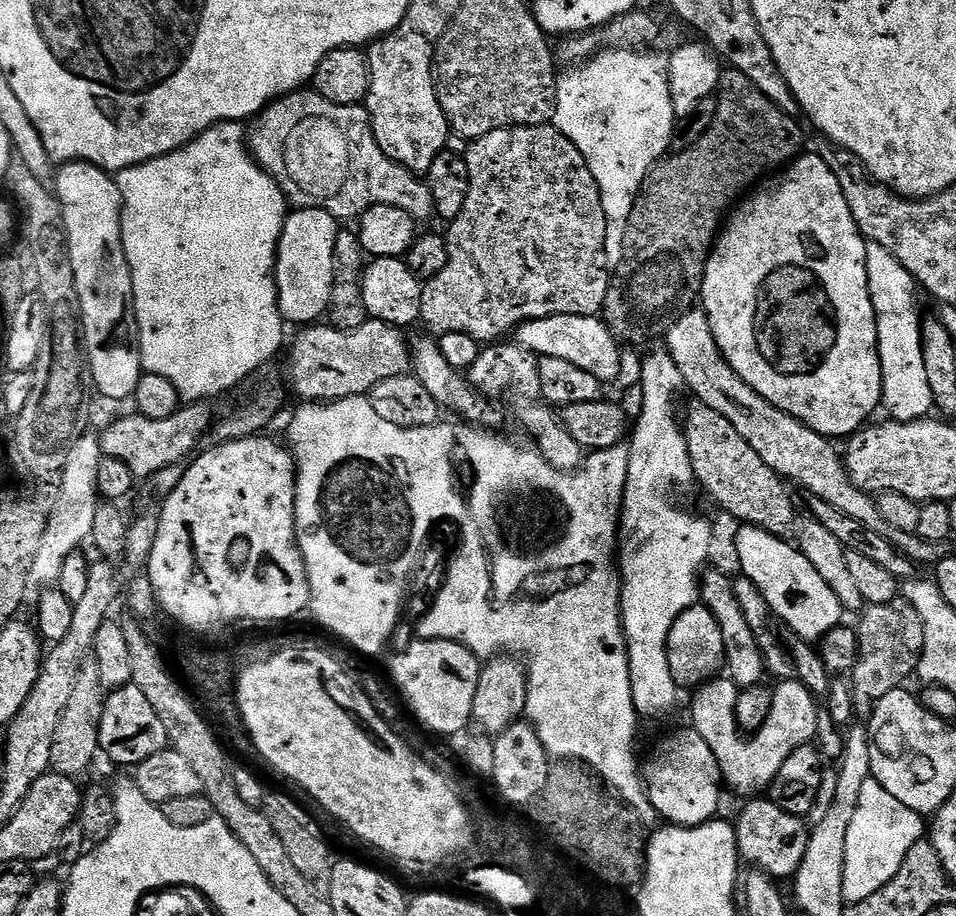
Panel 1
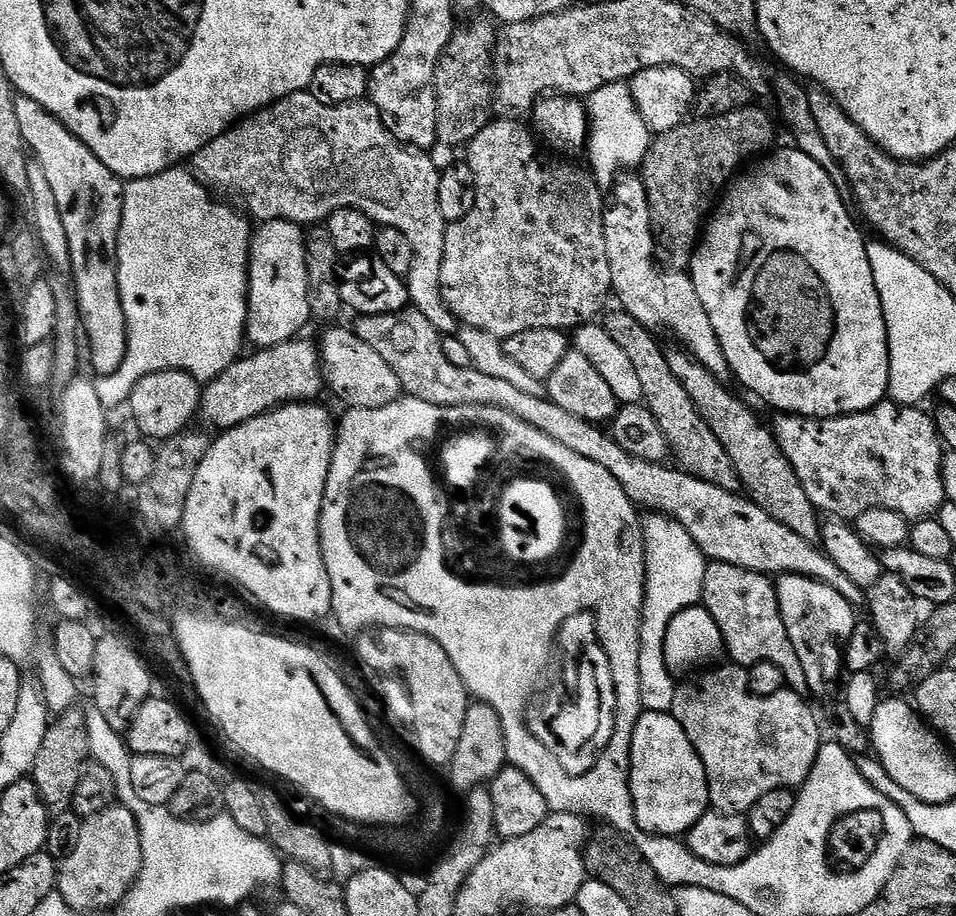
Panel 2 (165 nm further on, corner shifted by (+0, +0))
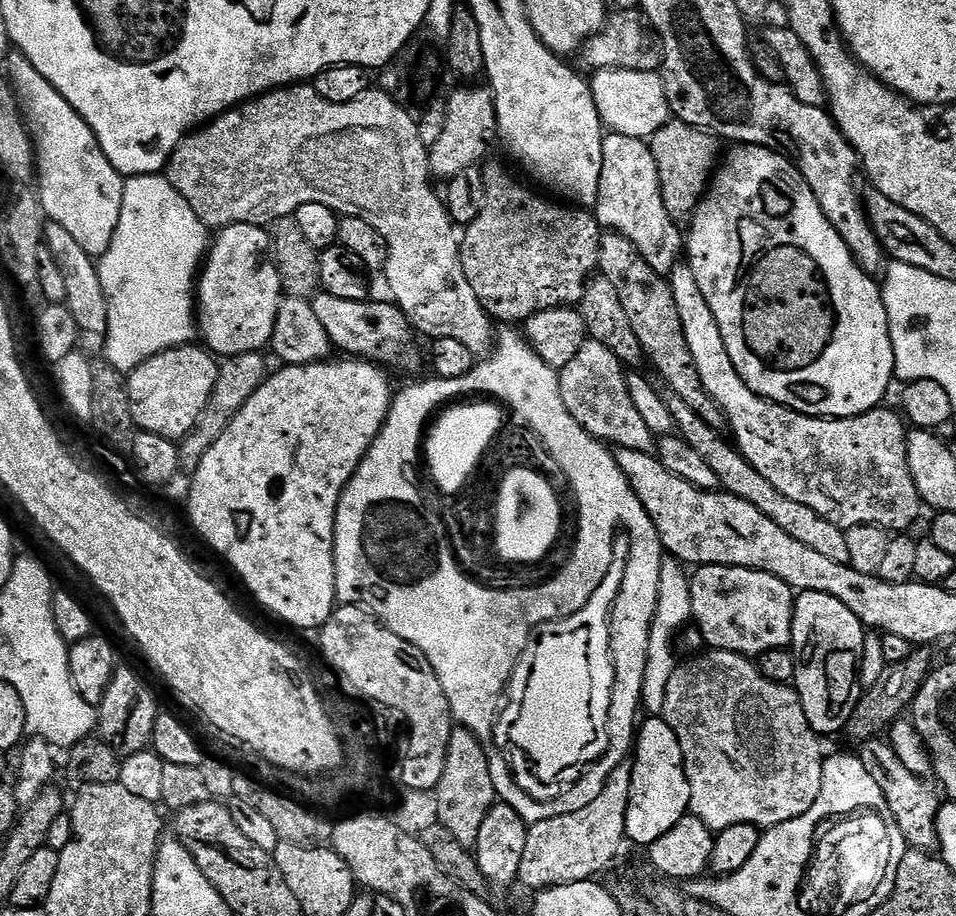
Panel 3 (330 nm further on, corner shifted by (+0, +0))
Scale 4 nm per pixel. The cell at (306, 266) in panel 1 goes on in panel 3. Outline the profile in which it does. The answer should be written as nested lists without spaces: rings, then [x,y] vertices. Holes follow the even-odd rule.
[[[232,224],[215,233],[198,276],[198,332],[209,352],[220,358],[263,353],[272,343],[274,322],[285,298],[267,227]]]

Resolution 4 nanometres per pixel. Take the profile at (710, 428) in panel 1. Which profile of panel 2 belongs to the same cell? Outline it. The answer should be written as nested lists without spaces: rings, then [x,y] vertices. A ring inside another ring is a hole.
[[[609,311],[603,317],[604,329],[606,334],[610,334],[610,338],[614,338],[614,342],[618,342],[618,346],[622,346],[622,351],[634,365],[634,370],[642,381],[643,403],[654,414],[654,418],[658,418],[658,426],[662,426],[662,434],[666,434],[674,460],[676,456],[675,463],[699,480],[722,486],[722,490],[740,492],[740,479],[730,462],[730,454],[726,454],[722,442],[718,442],[718,438],[714,436],[714,430],[706,426],[702,414],[698,414],[694,402],[690,402],[690,394],[686,394],[682,382],[674,378],[665,349],[660,349],[659,342],[652,337],[655,336],[653,329],[642,326],[642,322],[638,322],[638,318],[634,318],[629,312],[615,311]]]

